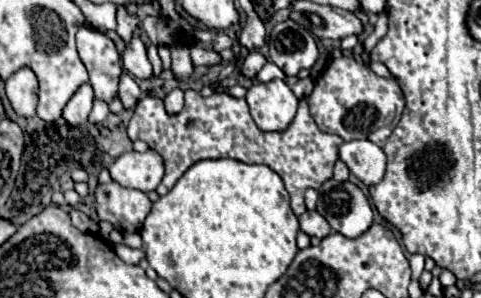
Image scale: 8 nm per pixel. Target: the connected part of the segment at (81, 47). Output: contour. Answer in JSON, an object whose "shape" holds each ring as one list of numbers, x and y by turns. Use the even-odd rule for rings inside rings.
{"shape":[[81,26,77,32,77,50,89,72,89,84,95,90,95,98,109,102,117,96,119,76,123,72,113,40,95,28]]}

